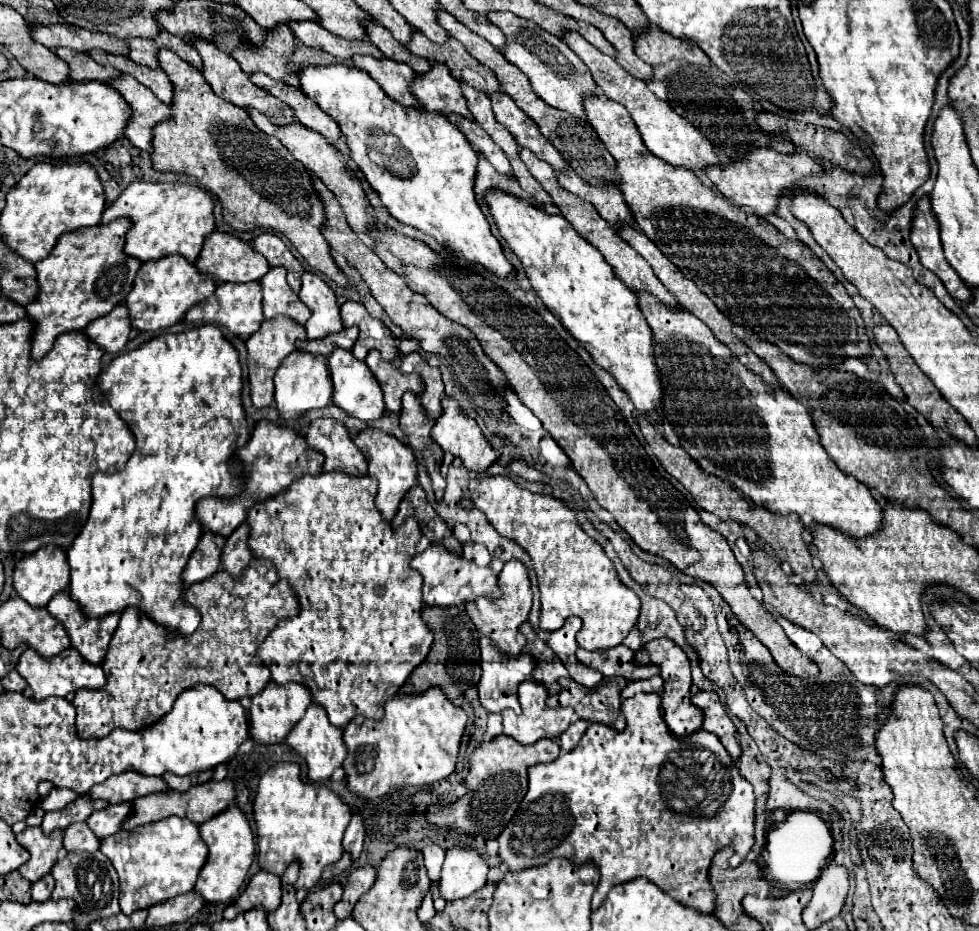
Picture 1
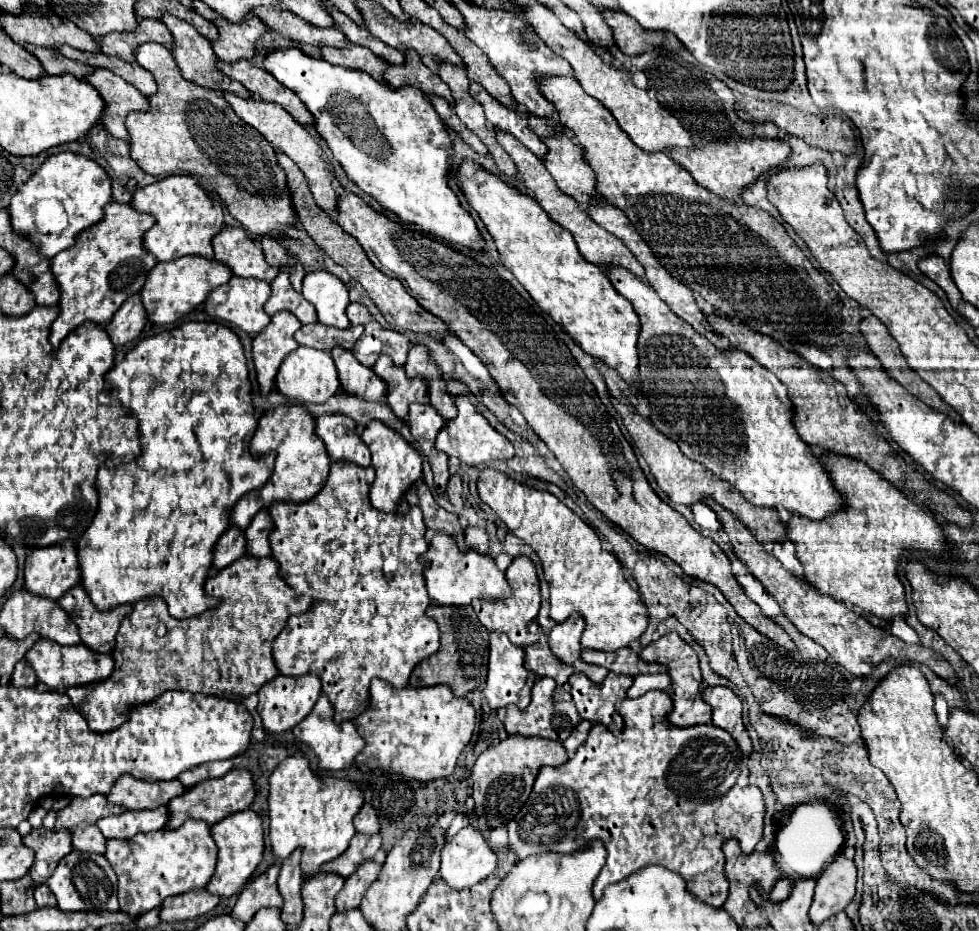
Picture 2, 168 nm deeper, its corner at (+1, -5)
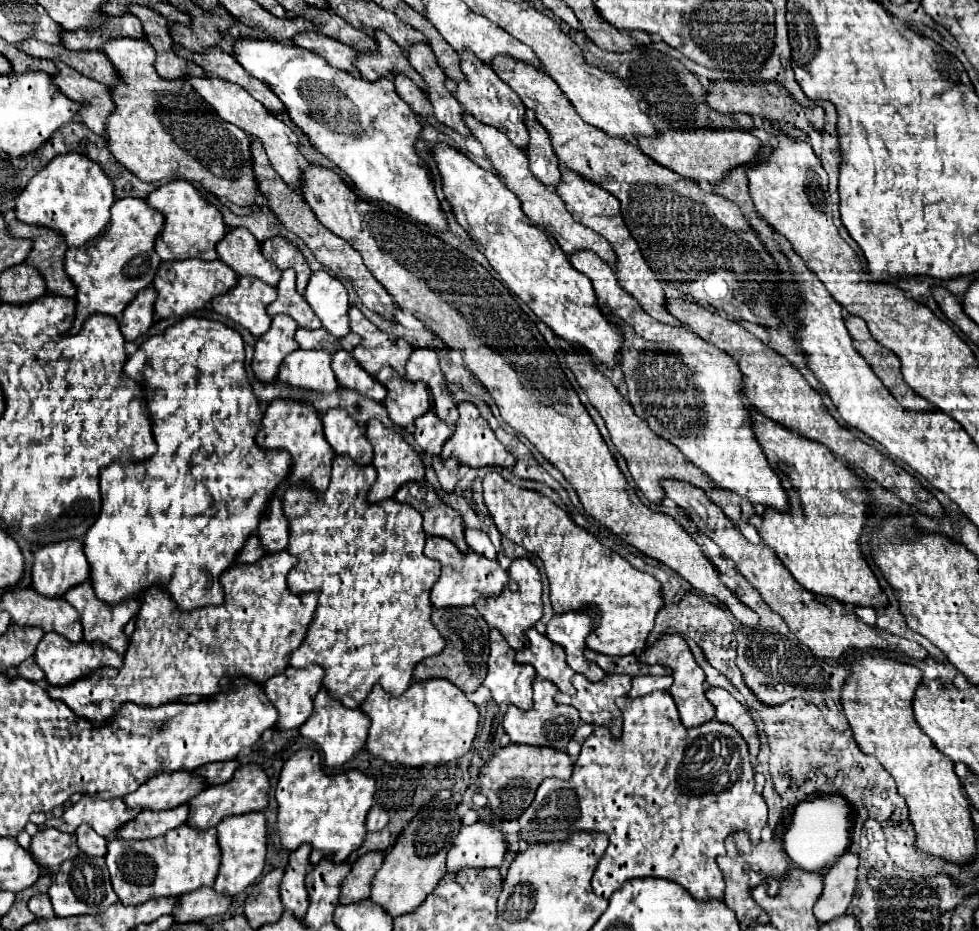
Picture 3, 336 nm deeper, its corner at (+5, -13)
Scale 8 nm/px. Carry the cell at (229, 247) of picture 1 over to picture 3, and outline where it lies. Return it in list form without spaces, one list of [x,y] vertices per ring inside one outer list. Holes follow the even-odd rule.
[[[247,228],[229,230],[225,238],[217,242],[217,256],[233,268],[237,276],[253,276],[269,286],[277,286],[281,278],[281,270],[263,258],[259,242]]]

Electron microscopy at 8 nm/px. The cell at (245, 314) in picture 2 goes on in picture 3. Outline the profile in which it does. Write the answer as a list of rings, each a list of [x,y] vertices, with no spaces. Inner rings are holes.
[[[239,278],[237,286],[231,288],[227,294],[213,298],[213,310],[221,316],[231,318],[233,322],[247,328],[253,336],[263,336],[269,326],[271,318],[267,316],[265,308],[277,298],[277,290],[259,282],[257,278]]]

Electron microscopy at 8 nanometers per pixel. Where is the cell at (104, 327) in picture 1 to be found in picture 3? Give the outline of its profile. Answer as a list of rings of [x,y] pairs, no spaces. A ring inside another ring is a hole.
[[[149,286],[147,290],[141,290],[135,300],[123,310],[119,316],[119,328],[127,342],[135,342],[139,336],[143,336],[149,326],[153,324],[153,302],[155,302],[155,290]]]

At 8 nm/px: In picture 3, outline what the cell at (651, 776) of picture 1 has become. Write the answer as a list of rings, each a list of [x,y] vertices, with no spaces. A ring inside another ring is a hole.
[[[653,692],[635,700],[617,698],[615,704],[623,712],[621,738],[613,738],[603,726],[595,728],[581,746],[571,780],[547,778],[541,782],[535,800],[519,818],[519,836],[535,844],[563,842],[575,830],[605,832],[609,846],[593,874],[593,892],[601,898],[609,898],[615,888],[621,888],[621,884],[631,878],[655,876],[681,884],[697,902],[721,902],[725,880],[715,858],[725,854],[725,838],[731,832],[747,832],[751,844],[757,845],[761,830],[767,824],[767,804],[763,796],[753,790],[747,744],[731,726],[723,726],[717,720],[691,730],[683,728],[669,692]]]

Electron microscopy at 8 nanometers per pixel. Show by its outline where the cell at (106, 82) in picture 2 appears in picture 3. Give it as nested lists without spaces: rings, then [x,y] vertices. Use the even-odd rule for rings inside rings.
[[[57,62],[55,66],[59,66],[59,74],[53,76],[53,82],[59,86],[59,90],[65,96],[83,104],[79,110],[81,122],[85,122],[95,134],[105,136],[107,118],[115,112],[111,90],[99,84],[97,80],[77,74],[77,70],[73,70],[71,66],[65,66],[63,62]]]

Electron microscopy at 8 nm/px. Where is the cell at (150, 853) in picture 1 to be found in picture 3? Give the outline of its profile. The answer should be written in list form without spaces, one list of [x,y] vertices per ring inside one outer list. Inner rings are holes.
[[[183,824],[175,828],[171,834],[139,840],[139,842],[123,842],[111,840],[107,846],[107,868],[111,872],[111,884],[117,892],[121,904],[137,906],[151,898],[163,896],[181,896],[203,886],[213,886],[217,868],[221,860],[221,850],[217,844],[217,830],[193,830]]]

